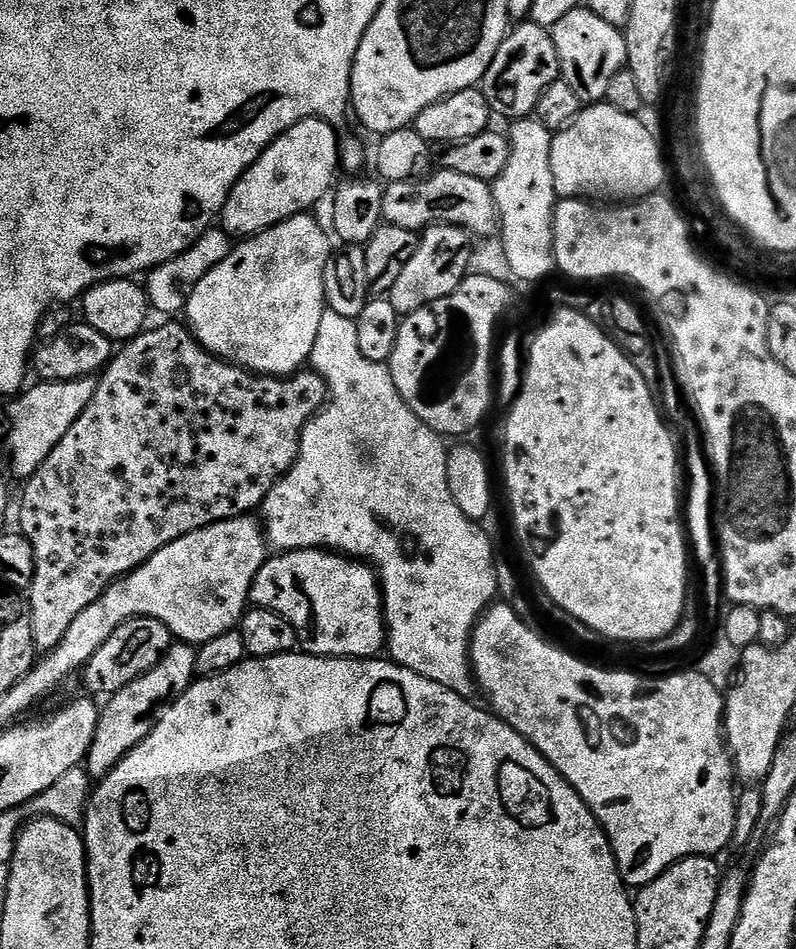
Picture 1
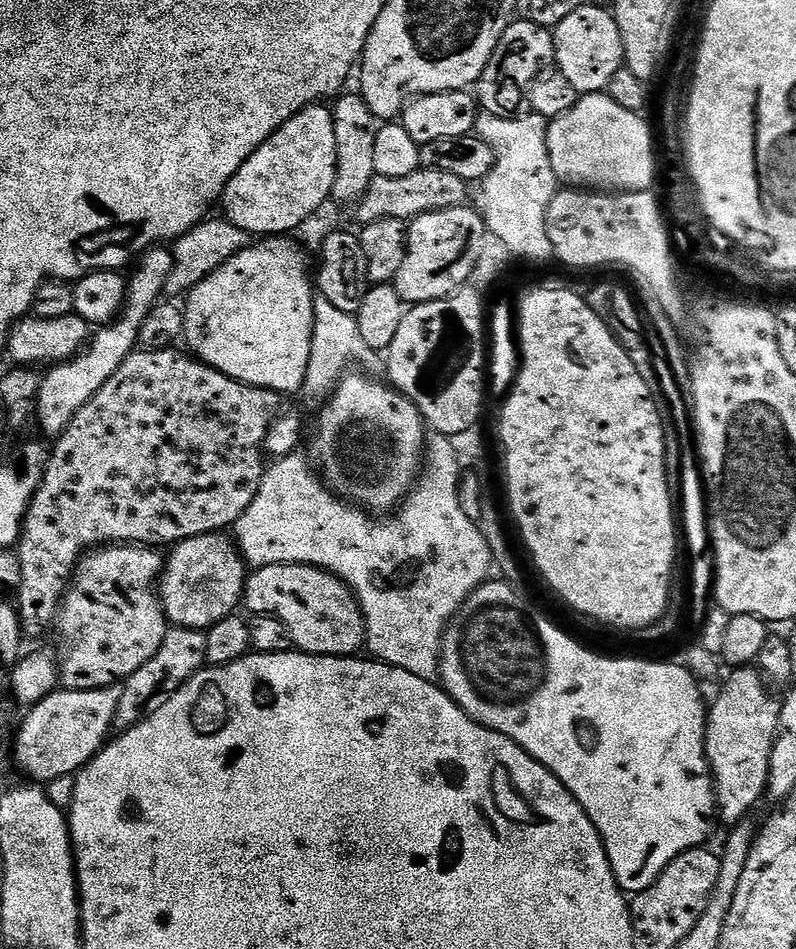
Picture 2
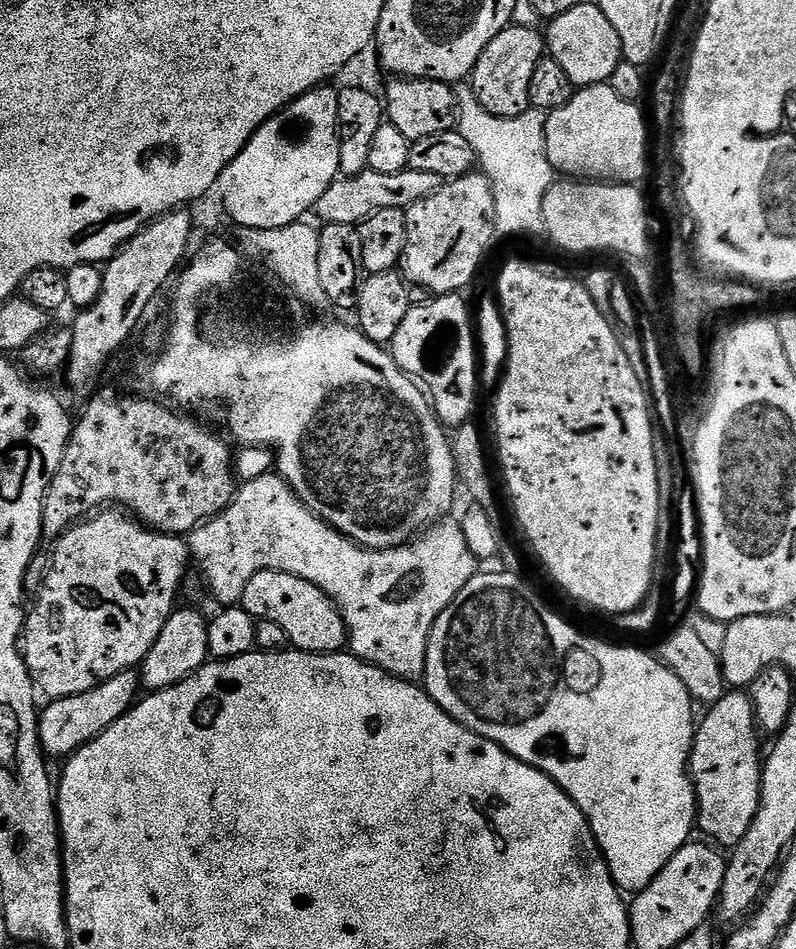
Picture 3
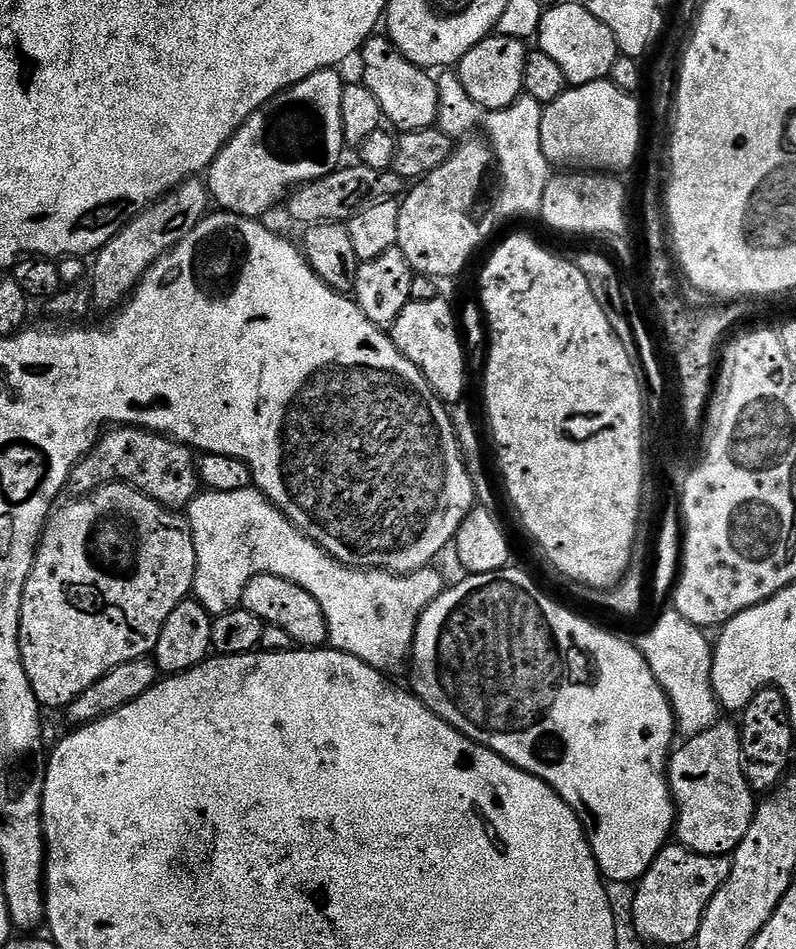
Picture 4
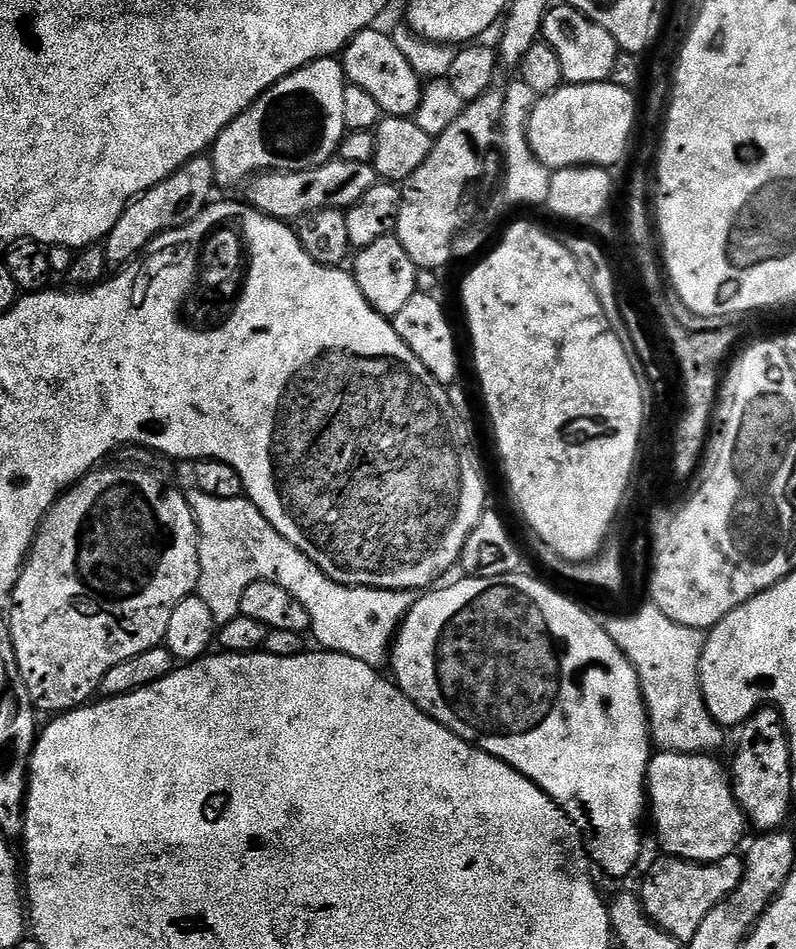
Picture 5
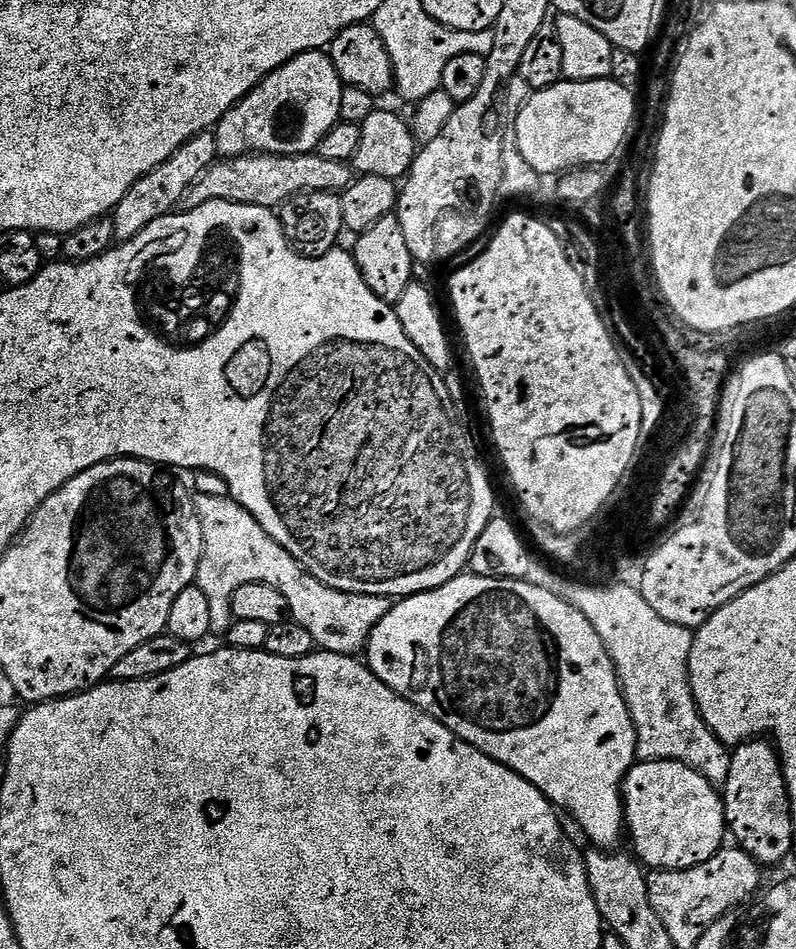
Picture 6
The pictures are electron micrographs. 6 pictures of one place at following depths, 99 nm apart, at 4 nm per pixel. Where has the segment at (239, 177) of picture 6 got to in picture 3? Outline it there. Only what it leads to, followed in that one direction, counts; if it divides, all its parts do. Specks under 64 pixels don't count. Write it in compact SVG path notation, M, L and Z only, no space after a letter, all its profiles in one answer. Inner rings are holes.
M410 167L403 168L398 174L378 174L366 170L357 176L337 178L330 186L330 190L326 190L322 198L318 198L314 216L317 216L315 219L321 225L355 224L359 226L378 210L390 210L391 208L406 210L414 206L414 202L438 191L441 183L438 174L429 174L426 170L414 170Z

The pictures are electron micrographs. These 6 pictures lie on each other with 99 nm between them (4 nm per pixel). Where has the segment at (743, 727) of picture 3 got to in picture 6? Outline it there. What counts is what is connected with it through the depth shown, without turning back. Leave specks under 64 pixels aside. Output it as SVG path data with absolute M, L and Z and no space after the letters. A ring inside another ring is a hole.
M641 760L626 774L622 795L626 832L632 835L635 859L645 869L686 870L725 847L724 797L698 770L678 761Z

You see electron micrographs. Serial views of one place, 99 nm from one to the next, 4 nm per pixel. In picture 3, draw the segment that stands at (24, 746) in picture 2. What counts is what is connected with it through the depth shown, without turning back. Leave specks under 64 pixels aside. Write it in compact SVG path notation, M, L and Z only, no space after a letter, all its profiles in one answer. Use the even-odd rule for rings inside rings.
M129 670L127 672L119 672L118 674L114 674L114 678L110 678L106 682L102 682L98 687L94 690L90 690L86 694L78 694L77 696L71 696L70 698L62 698L61 700L53 700L47 706L48 709L43 709L40 712L40 746L44 749L45 753L49 757L52 756L61 756L61 758L67 758L72 755L73 752L76 752L82 746L86 746L89 742L91 742L94 738L98 738L98 734L102 734L107 730L109 726L111 726L114 722L118 722L118 718L122 718L126 713L132 708L132 705L137 703L138 697L142 692L142 677L139 671Z

